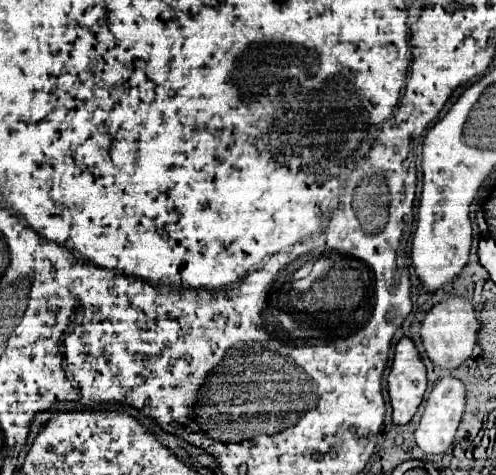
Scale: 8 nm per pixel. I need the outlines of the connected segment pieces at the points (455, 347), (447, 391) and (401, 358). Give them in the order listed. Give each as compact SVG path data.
M450 296L448 300L432 306L432 310L426 314L422 328L420 328L420 336L422 336L422 344L426 348L428 358L436 366L452 370L452 368L458 368L464 360L472 356L478 328L480 324L476 320L474 306L464 296Z
M444 376L434 384L434 388L426 400L420 424L416 428L416 444L426 454L442 454L452 446L454 432L456 432L462 412L464 412L464 394L466 394L464 384L454 376Z
M404 336L394 348L392 370L388 376L388 394L394 408L394 424L406 424L418 410L426 390L426 366L414 346Z

